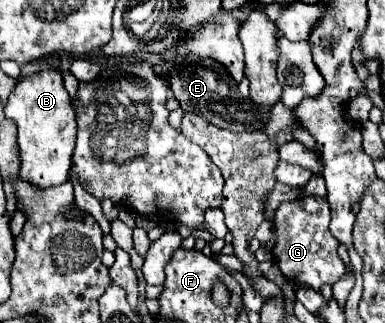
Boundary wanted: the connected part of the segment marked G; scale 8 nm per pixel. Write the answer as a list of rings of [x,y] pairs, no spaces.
[[[321,196],[297,198],[289,204],[281,204],[273,218],[277,244],[273,248],[273,258],[285,278],[293,284],[309,286],[321,292],[323,284],[335,284],[345,276],[345,264],[337,254],[339,242],[329,232],[329,204]]]

